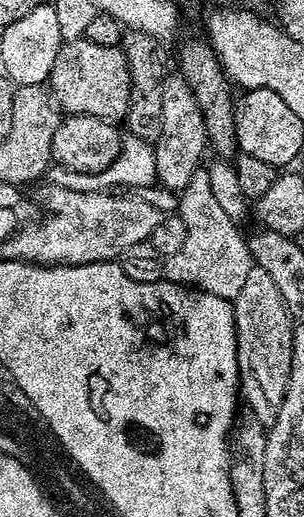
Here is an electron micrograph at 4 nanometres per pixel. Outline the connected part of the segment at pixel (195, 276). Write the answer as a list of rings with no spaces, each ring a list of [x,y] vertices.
[[[205,170],[194,172],[188,186],[178,196],[176,213],[184,222],[184,246],[176,254],[165,257],[164,276],[174,284],[199,288],[202,292],[216,294],[233,302],[244,287],[248,267],[248,240],[238,233],[239,225],[224,214],[224,209],[212,195]]]

